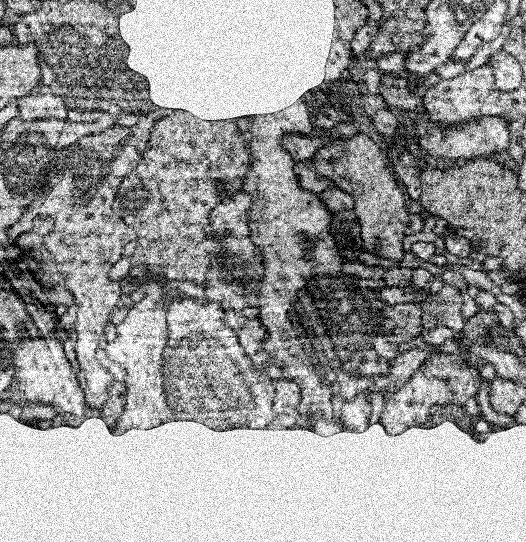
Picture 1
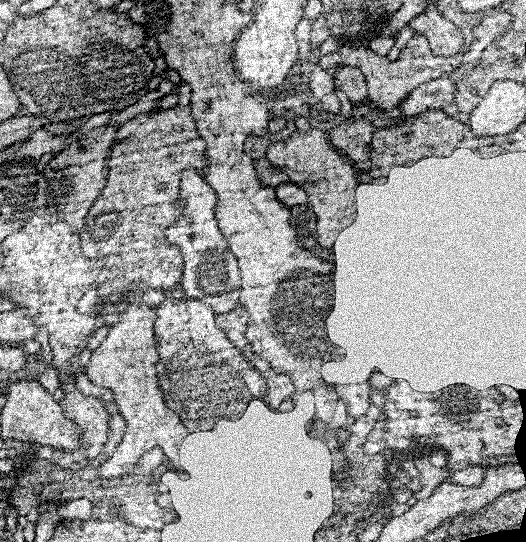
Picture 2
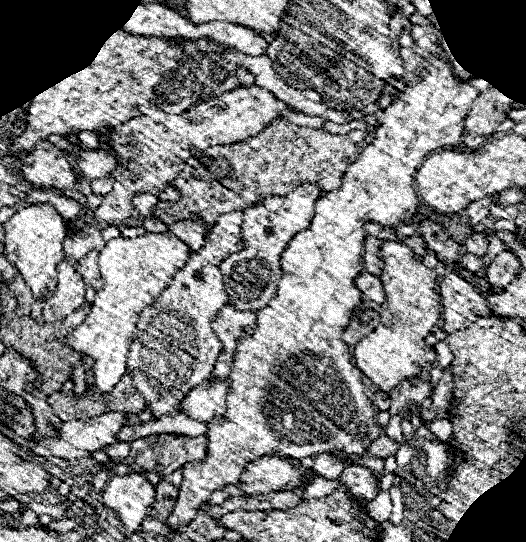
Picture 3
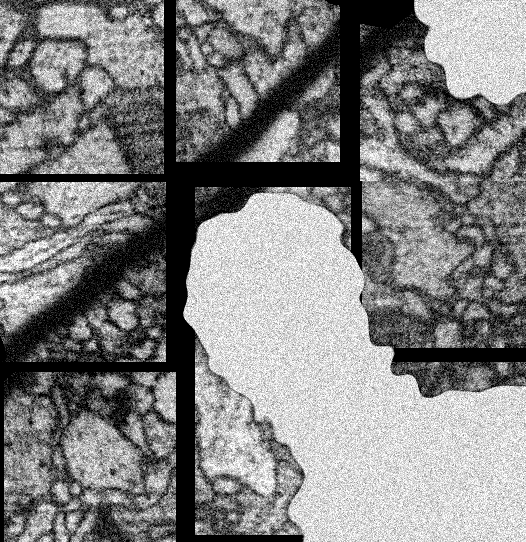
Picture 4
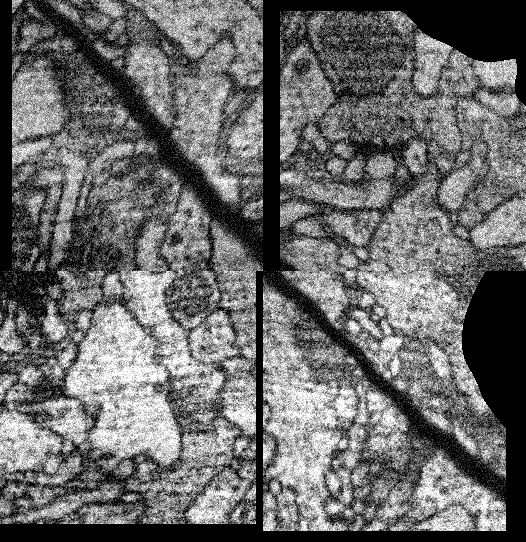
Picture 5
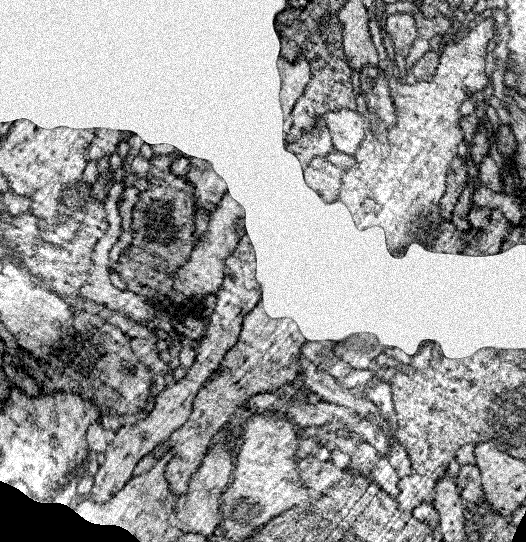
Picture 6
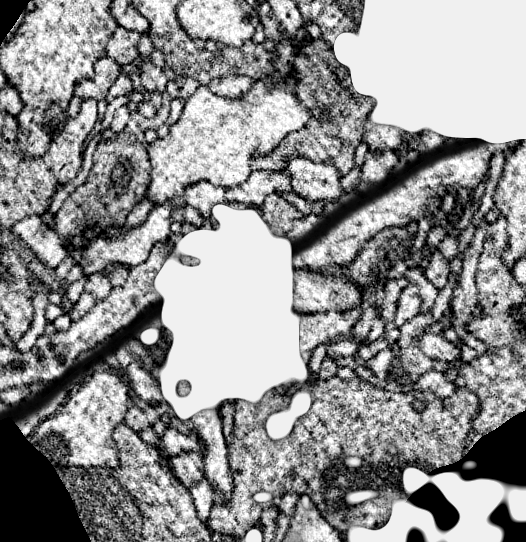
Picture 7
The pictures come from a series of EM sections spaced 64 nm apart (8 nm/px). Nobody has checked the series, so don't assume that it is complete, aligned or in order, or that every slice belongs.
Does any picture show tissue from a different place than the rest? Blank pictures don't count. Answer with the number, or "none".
none

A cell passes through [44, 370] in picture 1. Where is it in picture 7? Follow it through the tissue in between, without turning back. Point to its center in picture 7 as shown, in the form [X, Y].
[212, 9]

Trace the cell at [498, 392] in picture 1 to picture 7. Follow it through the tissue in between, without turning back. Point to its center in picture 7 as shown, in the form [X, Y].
[437, 347]

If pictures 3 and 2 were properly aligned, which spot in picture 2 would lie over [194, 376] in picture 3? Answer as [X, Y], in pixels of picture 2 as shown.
[246, 384]

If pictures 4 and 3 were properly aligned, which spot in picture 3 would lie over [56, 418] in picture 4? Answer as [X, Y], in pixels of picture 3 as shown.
[27, 200]

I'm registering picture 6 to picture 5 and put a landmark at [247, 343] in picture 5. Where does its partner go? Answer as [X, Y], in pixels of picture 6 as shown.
[352, 187]

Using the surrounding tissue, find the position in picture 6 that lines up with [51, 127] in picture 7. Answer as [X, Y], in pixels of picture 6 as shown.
[72, 204]

